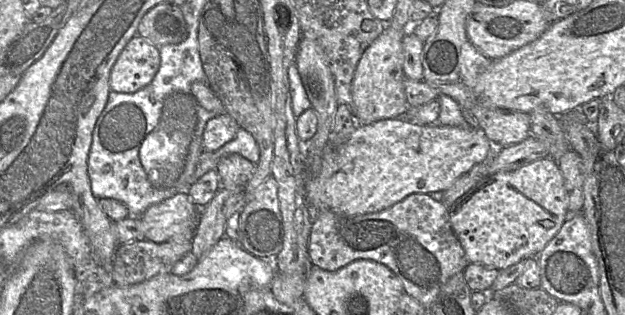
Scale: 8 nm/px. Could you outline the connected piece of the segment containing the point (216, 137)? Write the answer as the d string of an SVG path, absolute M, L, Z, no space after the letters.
M226 112L215 115L206 124L202 136L203 152L213 153L231 141L238 129L237 122Z

